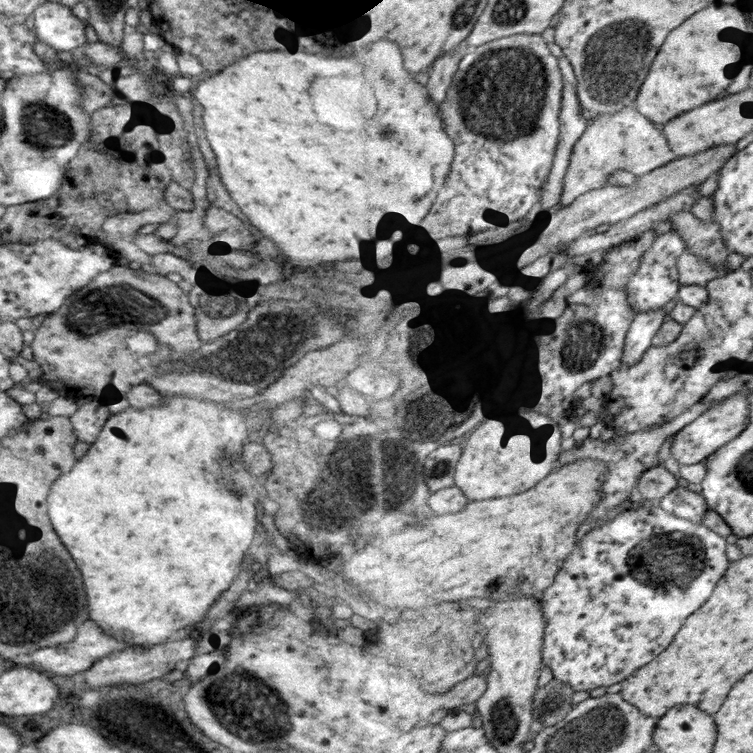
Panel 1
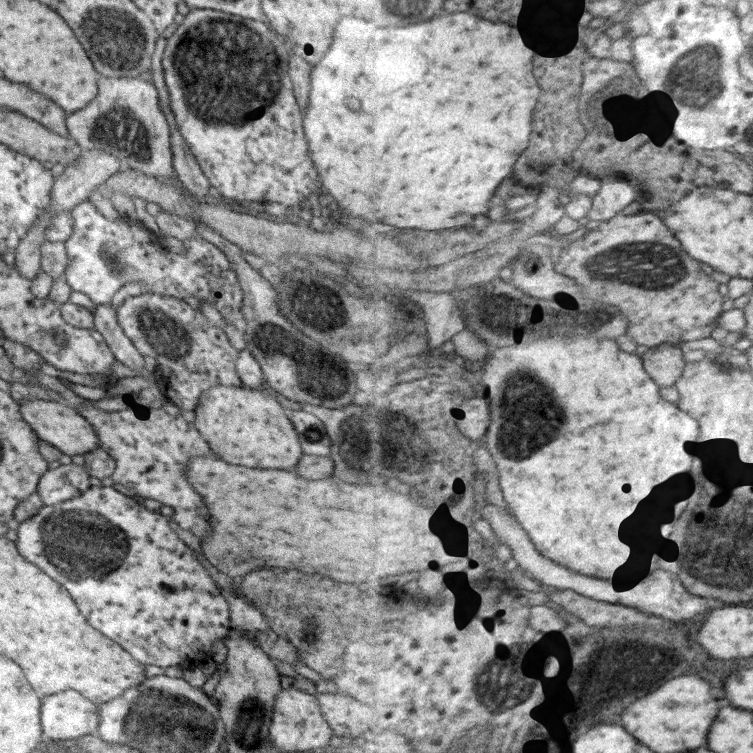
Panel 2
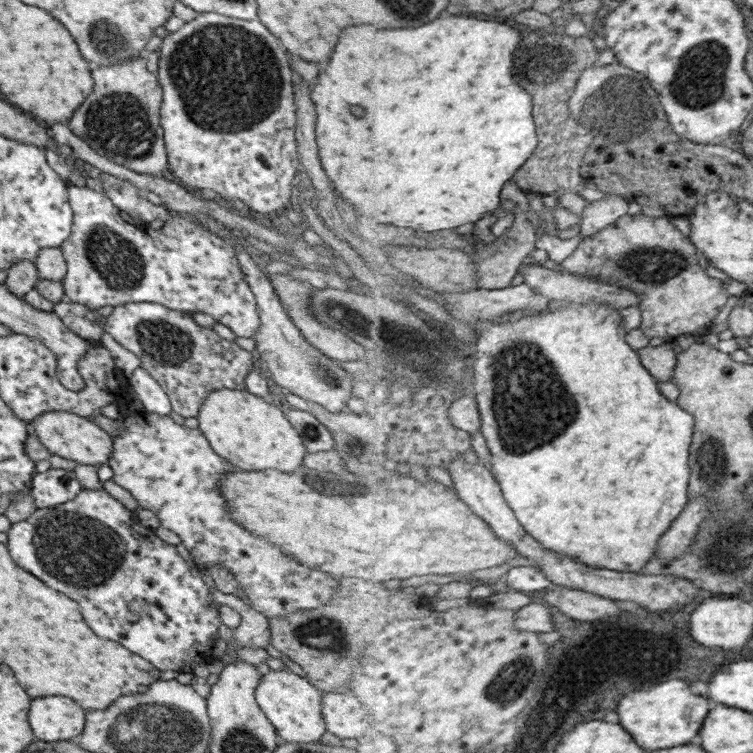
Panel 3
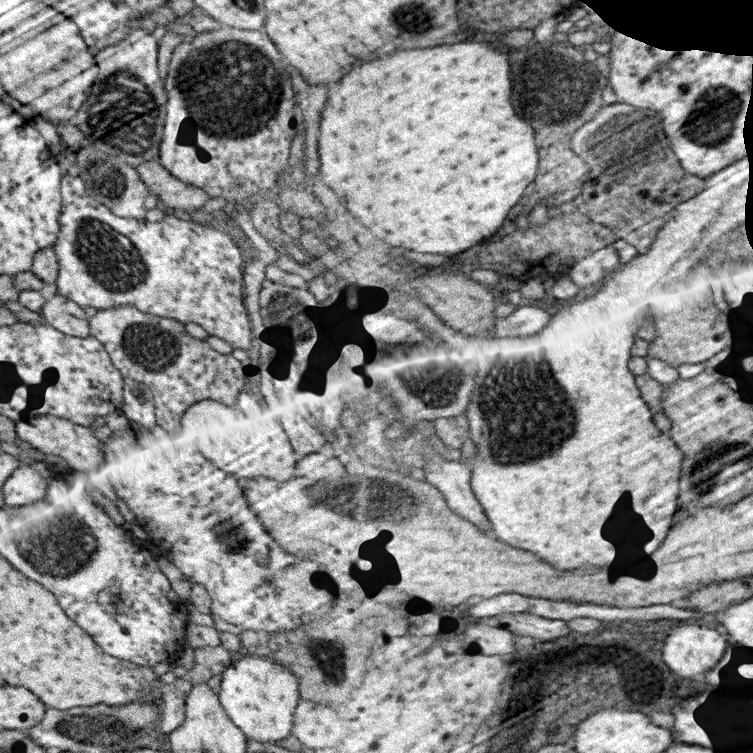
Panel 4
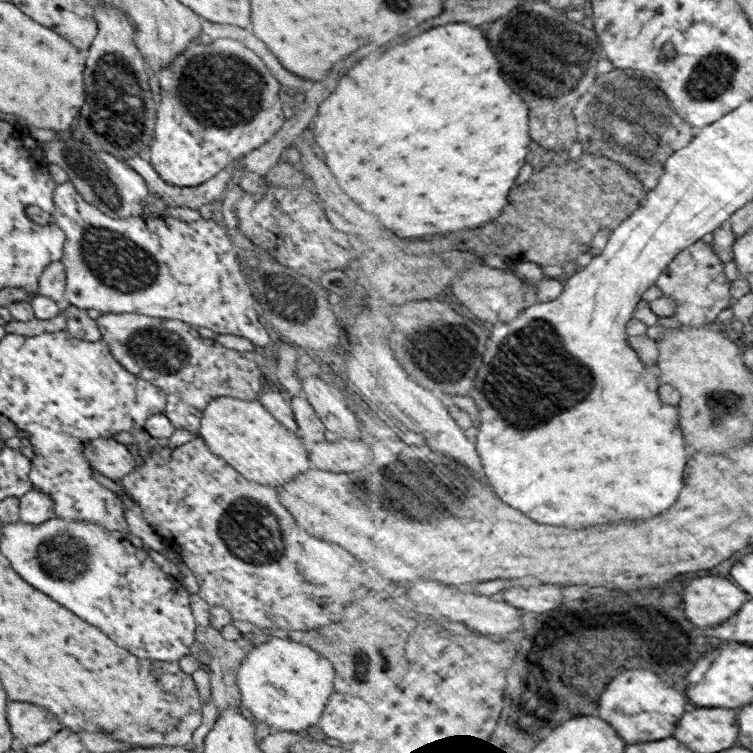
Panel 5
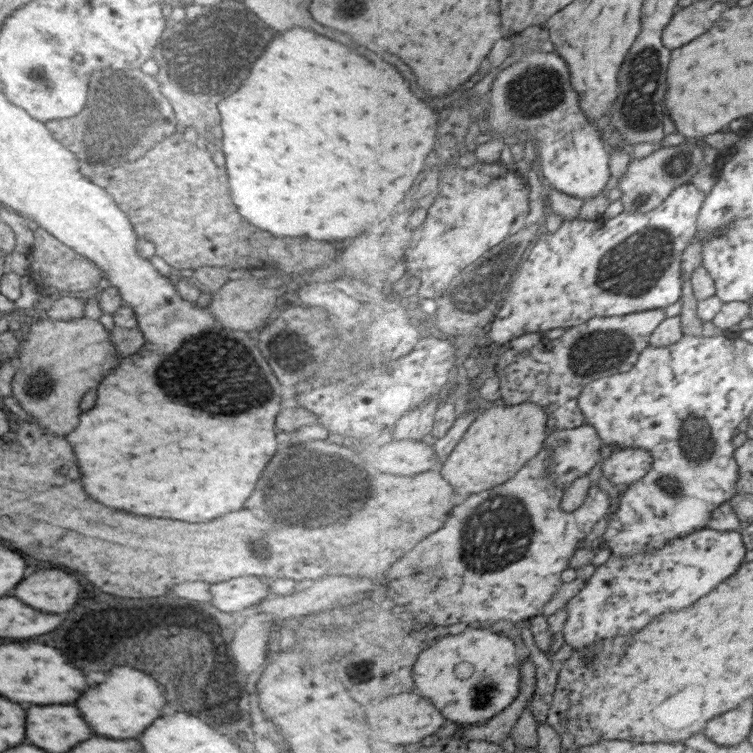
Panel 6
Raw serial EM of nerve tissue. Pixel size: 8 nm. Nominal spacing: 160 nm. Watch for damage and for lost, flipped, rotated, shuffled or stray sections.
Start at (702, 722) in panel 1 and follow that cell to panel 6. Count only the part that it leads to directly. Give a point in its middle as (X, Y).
(733, 727)

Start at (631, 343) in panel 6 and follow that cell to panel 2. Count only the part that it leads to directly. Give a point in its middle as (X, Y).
(193, 355)

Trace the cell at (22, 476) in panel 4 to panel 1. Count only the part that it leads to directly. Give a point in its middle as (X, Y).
(682, 502)

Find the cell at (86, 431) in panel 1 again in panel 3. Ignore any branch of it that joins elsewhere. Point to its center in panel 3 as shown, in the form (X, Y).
(662, 362)

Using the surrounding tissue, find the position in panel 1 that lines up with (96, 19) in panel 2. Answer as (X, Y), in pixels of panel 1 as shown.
(637, 41)

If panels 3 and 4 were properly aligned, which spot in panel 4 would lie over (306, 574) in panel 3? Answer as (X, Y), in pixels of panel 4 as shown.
(287, 581)

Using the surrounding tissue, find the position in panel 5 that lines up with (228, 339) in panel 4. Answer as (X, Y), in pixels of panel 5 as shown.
(240, 333)

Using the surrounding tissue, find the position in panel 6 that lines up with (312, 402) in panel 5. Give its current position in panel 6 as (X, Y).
(440, 402)

